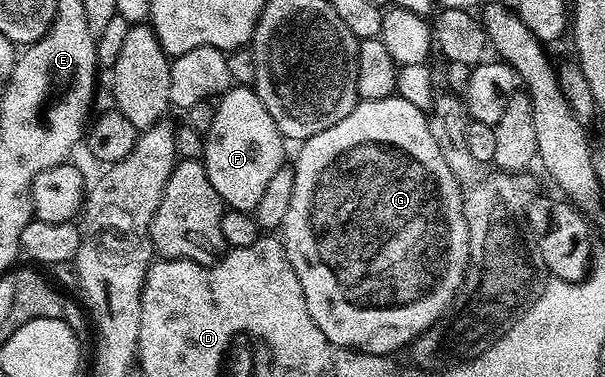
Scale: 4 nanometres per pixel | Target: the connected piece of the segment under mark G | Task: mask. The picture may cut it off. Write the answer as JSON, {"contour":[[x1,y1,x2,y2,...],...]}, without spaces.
{"contour":[[396,93,383,99,363,99,344,117,344,121,336,121,328,129,316,133,301,144,298,160,292,163,294,168,294,184,292,185,292,203,288,205,288,217,284,217,280,228,282,246,286,248,286,256,300,277,300,289,304,289,304,301,308,301,308,313,312,313,312,321,320,325,320,333,328,337,331,345,338,349,353,349,367,355,393,356,393,351,409,348,414,340,419,339,428,328,445,316,449,306,458,296,460,285,464,281,464,273,468,265,470,250,468,249,468,225,464,217,463,184,448,169,448,161,440,153,440,145,436,145,436,137,432,137,432,129,427,112,416,109,409,101,404,101]]}

